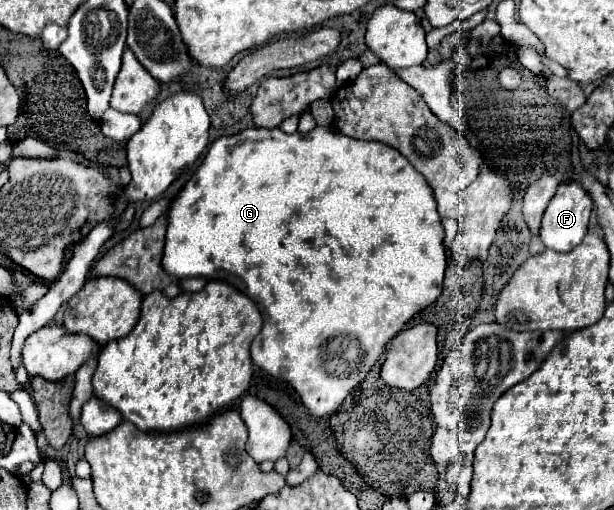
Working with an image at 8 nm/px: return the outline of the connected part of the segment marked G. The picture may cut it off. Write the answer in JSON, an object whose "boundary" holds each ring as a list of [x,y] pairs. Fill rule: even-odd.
{"boundary":[[[316,126],[306,134],[286,134],[280,128],[248,128],[236,136],[224,136],[216,140],[210,146],[196,174],[172,200],[172,206],[168,210],[168,232],[162,262],[164,270],[178,278],[206,276],[208,280],[228,280],[236,286],[242,286],[244,294],[258,304],[264,316],[264,328],[252,342],[252,362],[268,376],[280,376],[282,380],[286,380],[298,392],[302,404],[308,408],[310,414],[330,416],[338,410],[338,406],[344,402],[350,390],[366,378],[370,368],[378,362],[380,354],[384,352],[386,344],[402,330],[402,326],[408,320],[412,320],[420,310],[436,302],[436,298],[442,292],[446,248],[444,228],[440,224],[432,192],[428,190],[428,182],[424,182],[422,174],[416,174],[414,166],[398,150],[392,150],[382,142],[348,138],[328,126]],[[334,370],[348,370],[348,376],[342,376],[342,372]]]}

